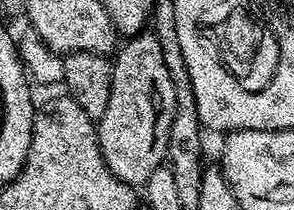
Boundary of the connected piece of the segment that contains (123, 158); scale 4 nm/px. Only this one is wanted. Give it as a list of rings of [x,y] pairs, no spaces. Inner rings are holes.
[[[142,32],[126,42],[129,43],[122,45],[112,59],[111,100],[107,100],[107,112],[96,119],[95,125],[97,143],[107,169],[120,182],[141,188],[151,172],[162,165],[163,156],[168,155],[177,105],[171,72],[167,72],[167,64],[163,64],[163,48],[157,37],[152,32]]]

